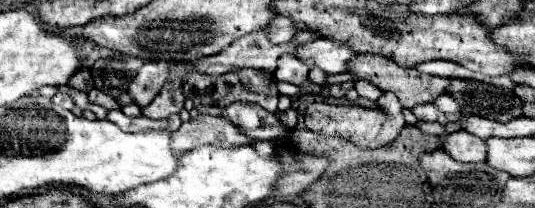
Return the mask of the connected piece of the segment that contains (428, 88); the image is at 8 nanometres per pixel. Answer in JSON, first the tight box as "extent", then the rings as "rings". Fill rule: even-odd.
{"extent":[346,54,450,108],"rings":[[[372,54],[354,56],[352,64],[348,64],[346,72],[350,72],[354,76],[354,80],[366,80],[366,82],[372,82],[374,86],[378,86],[382,92],[396,94],[402,108],[414,108],[416,104],[432,102],[436,96],[440,96],[446,90],[446,86],[450,82],[448,78],[420,74],[416,68],[404,68],[404,66],[398,66],[394,60],[388,60],[384,56],[372,56]]]}

